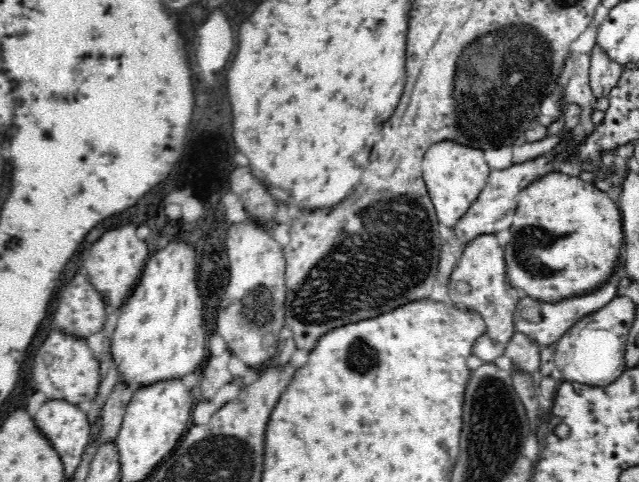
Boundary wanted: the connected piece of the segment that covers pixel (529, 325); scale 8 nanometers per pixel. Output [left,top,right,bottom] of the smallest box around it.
[514,248,623,346]

